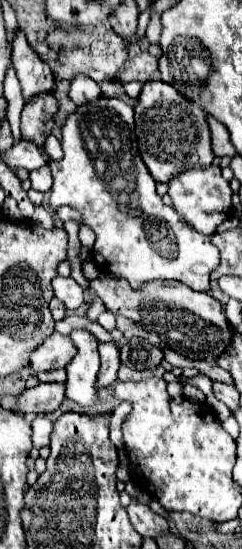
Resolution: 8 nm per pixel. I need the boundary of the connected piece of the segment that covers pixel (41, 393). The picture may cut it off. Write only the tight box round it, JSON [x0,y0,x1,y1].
[17,384,65,416]

